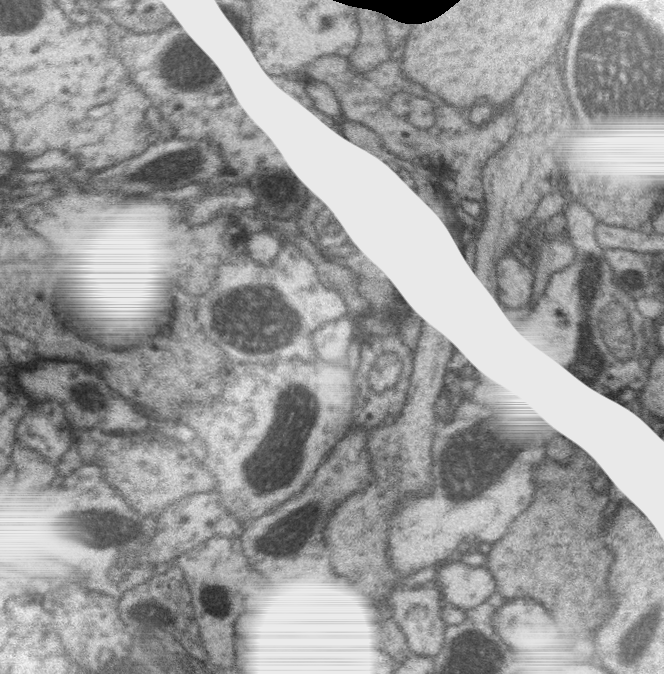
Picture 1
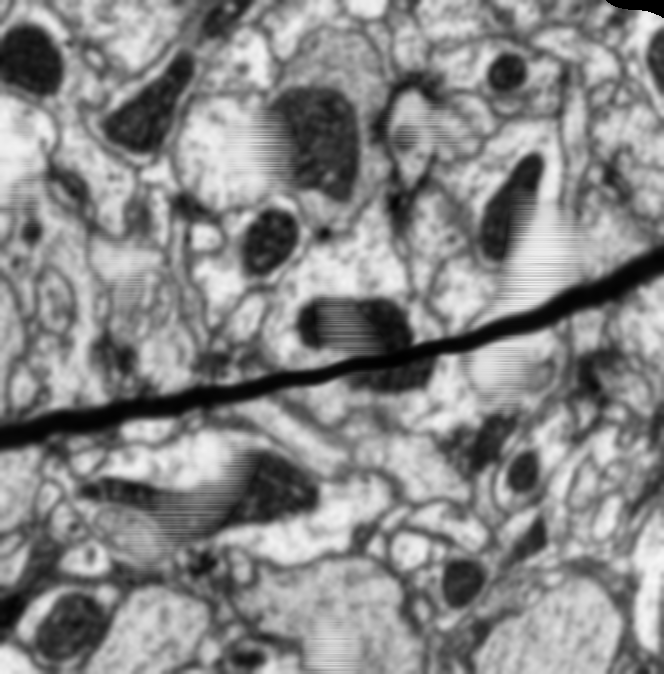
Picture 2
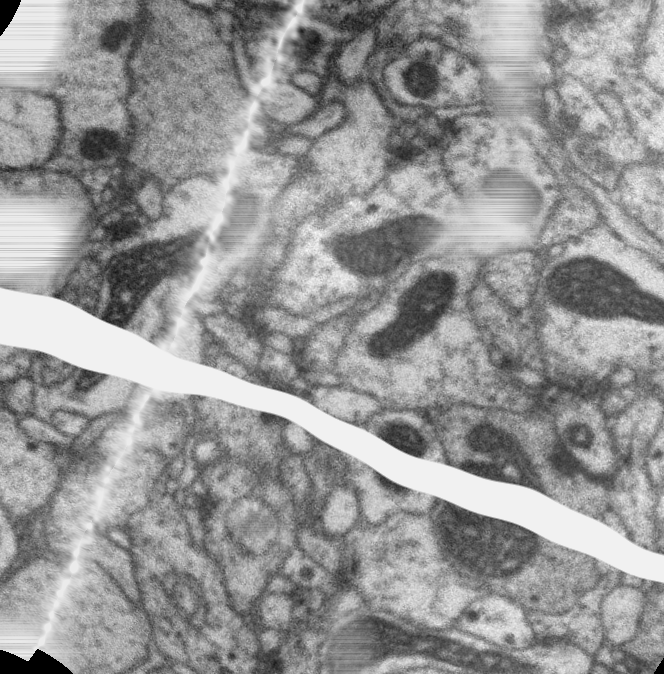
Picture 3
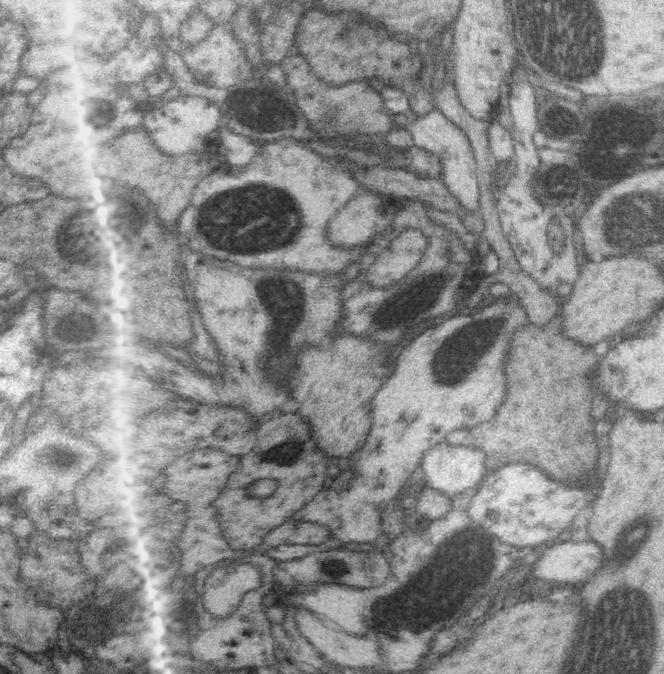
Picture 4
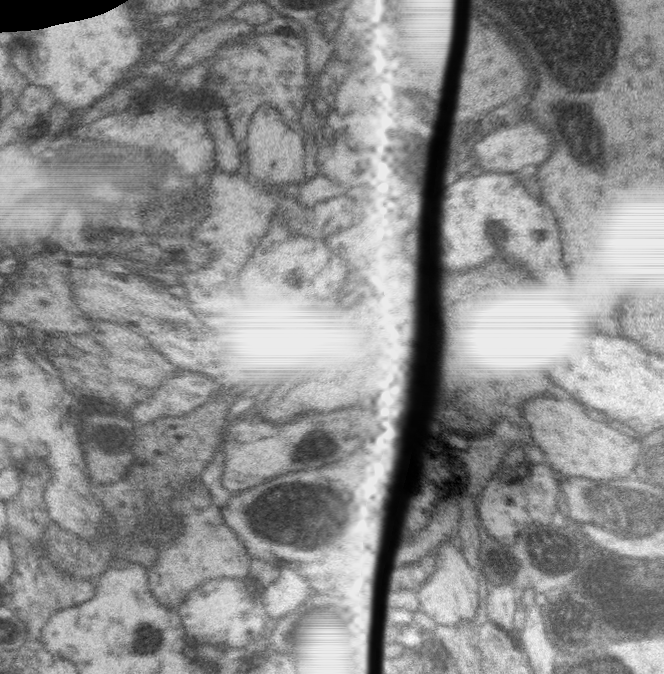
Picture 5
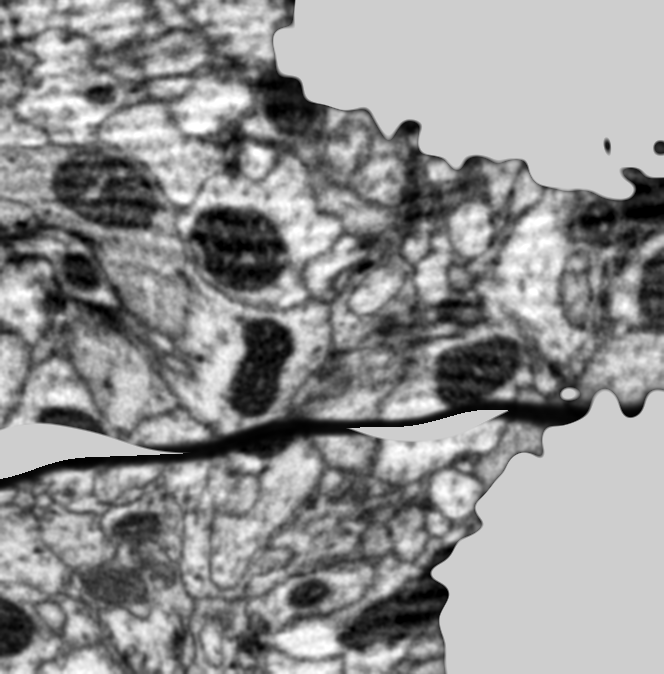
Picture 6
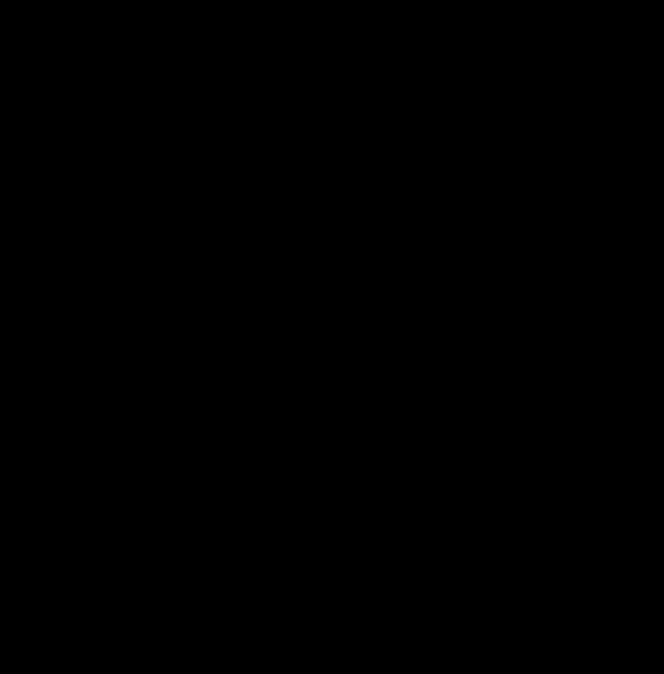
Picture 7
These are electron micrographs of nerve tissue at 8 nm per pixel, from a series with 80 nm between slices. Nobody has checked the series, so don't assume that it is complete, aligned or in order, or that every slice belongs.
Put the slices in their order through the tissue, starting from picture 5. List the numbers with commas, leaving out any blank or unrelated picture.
5, 4, 6, 1, 2, 3

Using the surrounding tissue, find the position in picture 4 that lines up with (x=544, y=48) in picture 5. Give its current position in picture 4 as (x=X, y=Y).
(x=585, y=642)

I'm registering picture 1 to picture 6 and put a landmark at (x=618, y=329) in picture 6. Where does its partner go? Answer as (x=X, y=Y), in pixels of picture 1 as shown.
(x=661, y=356)

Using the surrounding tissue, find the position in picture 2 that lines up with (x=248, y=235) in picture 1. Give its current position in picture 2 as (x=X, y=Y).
(x=194, y=216)

